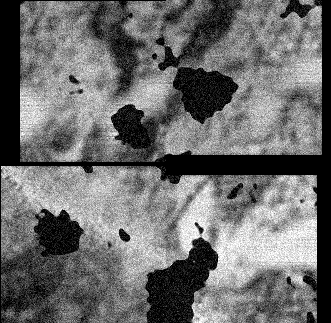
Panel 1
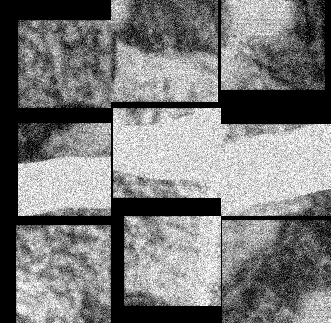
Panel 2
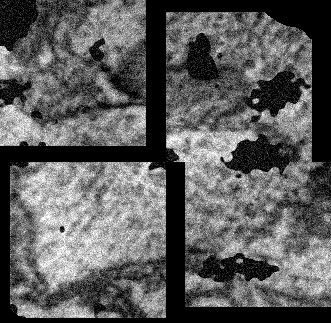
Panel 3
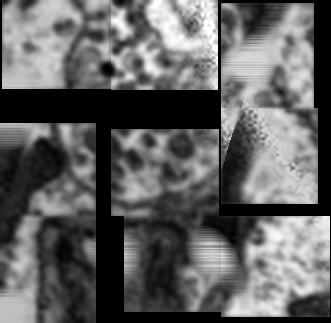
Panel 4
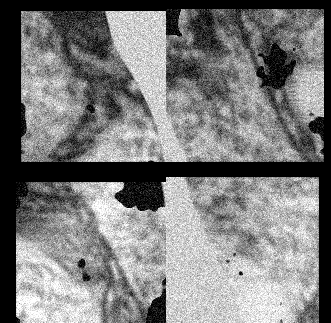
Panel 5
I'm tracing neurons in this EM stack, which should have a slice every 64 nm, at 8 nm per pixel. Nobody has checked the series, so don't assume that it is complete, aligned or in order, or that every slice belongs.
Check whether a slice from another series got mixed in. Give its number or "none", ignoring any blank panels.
4

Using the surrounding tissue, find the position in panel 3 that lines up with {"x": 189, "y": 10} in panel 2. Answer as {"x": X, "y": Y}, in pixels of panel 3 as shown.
{"x": 182, "y": 87}

